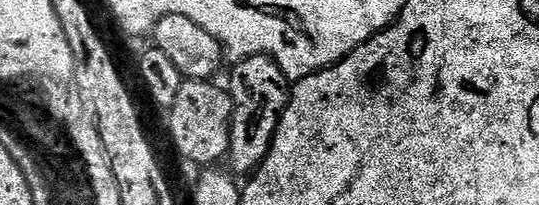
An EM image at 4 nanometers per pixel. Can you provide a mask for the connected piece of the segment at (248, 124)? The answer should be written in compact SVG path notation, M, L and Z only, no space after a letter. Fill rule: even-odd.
M253 56L239 60L233 67L230 84L228 83L234 107L230 123L229 167L235 173L253 174L270 153L278 123L292 95L292 81L284 74L284 70L280 70L280 66L271 56Z

